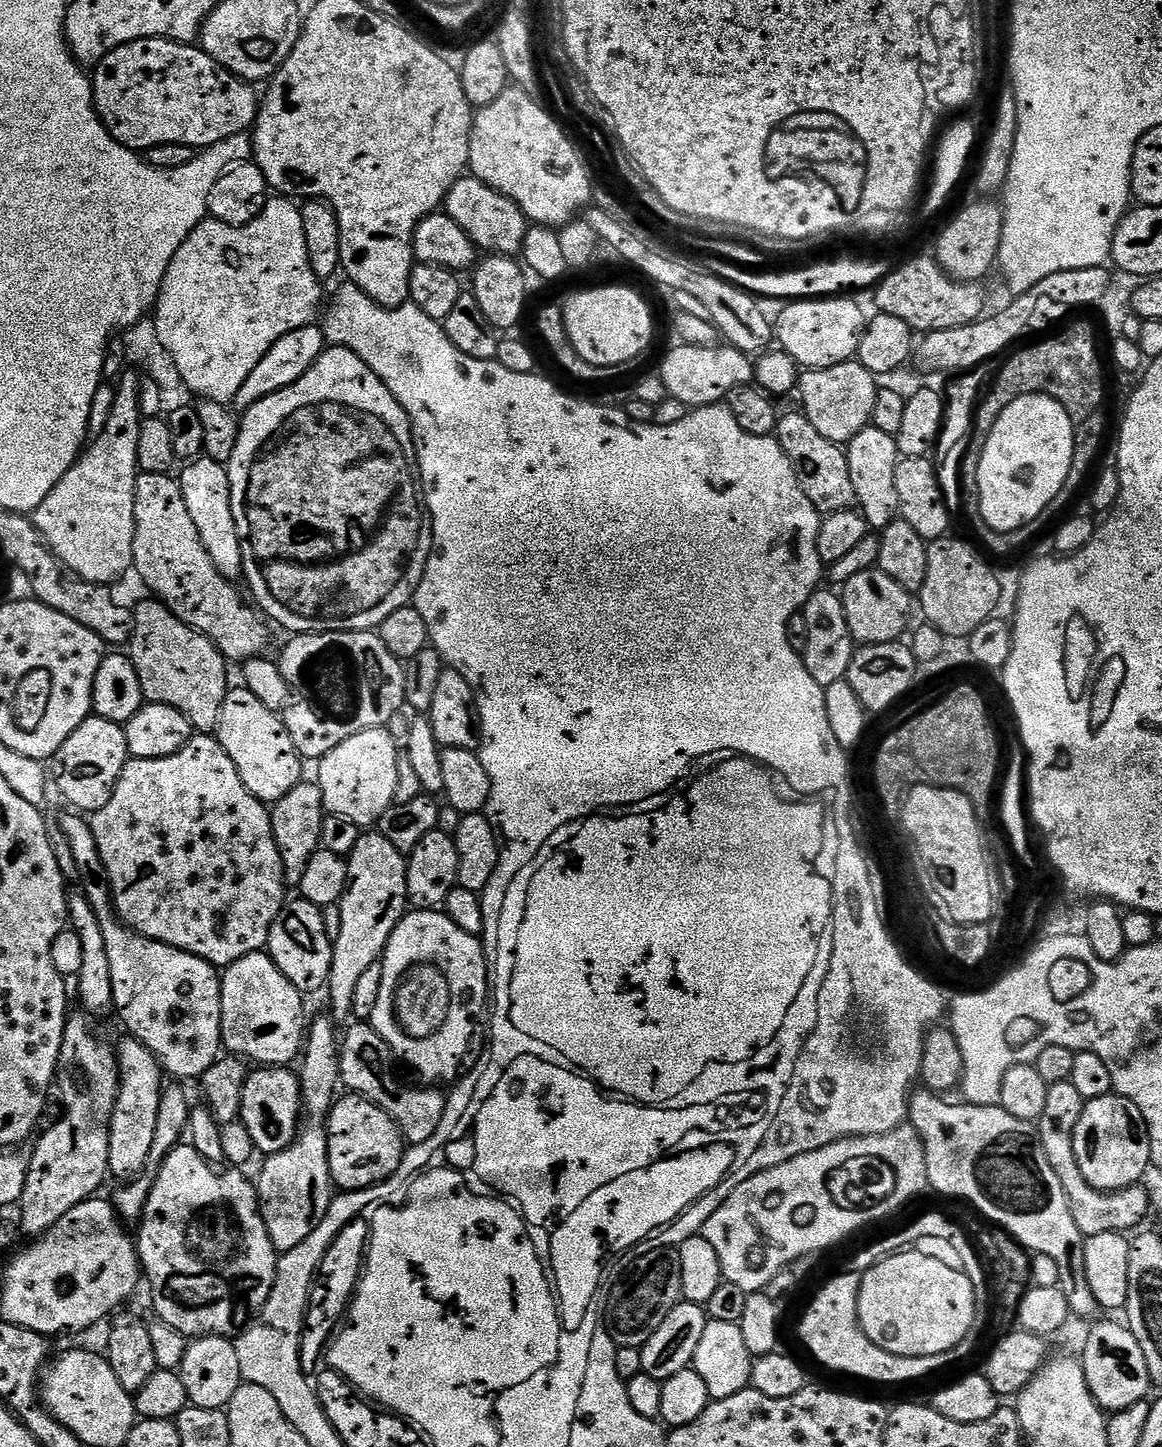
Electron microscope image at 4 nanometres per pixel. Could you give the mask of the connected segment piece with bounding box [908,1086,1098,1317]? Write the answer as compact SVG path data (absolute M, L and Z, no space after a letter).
M920 1086L908 1101L910 1126L924 1143L928 1188L969 1200L988 1219L985 1221L1013 1236L1029 1253L1054 1258L1058 1262L1059 1288L1066 1294L1073 1317L1097 1311L1090 1282L1086 1282L1086 1238L1078 1230L1074 1214L1070 1214L1062 1182L1046 1162L1037 1129L995 1104L947 1104L944 1100L943 1095Z

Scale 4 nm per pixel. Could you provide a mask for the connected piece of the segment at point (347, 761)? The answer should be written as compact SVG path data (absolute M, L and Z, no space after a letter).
M387 727L362 730L346 738L346 742L334 746L330 754L318 761L318 783L322 790L325 813L342 814L342 818L350 818L350 822L372 826L386 809L392 807L396 799L401 753L398 751L398 740L388 731Z

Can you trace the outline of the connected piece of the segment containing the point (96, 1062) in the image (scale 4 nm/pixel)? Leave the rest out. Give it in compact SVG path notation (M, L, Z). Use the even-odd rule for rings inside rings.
M77 1010L69 1020L63 1021L64 1037L62 1038L62 1050L60 1051L60 1057L58 1058L58 1066L56 1067L56 1080L58 1081L58 1092L60 1088L60 1096L64 1099L64 1117L57 1122L53 1128L45 1127L43 1129L44 1137L40 1141L37 1139L36 1153L31 1153L28 1162L28 1173L26 1174L26 1190L22 1190L22 1198L18 1205L18 1211L20 1211L20 1217L18 1217L18 1223L20 1225L20 1231L25 1237L39 1238L44 1233L50 1231L62 1218L66 1218L66 1214L70 1214L70 1210L74 1210L74 1206L78 1206L84 1200L93 1199L97 1195L96 1192L104 1184L104 1179L109 1179L110 1173L108 1170L108 1143L110 1142L110 1122L112 1121L112 1115L114 1114L114 1106L118 1102L118 1094L120 1093L120 1066L116 1061L116 1048L113 1045L108 1045L98 1033L92 1029L93 1021L89 1019L83 1011Z

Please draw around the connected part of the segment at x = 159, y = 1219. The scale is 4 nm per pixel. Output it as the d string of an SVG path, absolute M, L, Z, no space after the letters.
M181 1142L176 1145L176 1149L159 1165L158 1171L155 1173L152 1189L148 1195L148 1201L144 1207L144 1215L139 1221L140 1240L138 1236L138 1255L140 1257L140 1266L143 1275L152 1283L152 1304L156 1307L155 1315L162 1322L166 1322L170 1326L174 1326L174 1330L178 1330L183 1336L189 1338L199 1338L205 1334L209 1336L227 1336L235 1337L248 1327L250 1321L260 1312L264 1303L270 1298L271 1290L274 1288L276 1262L278 1253L275 1246L270 1242L270 1234L266 1230L266 1222L264 1215L260 1212L260 1198L258 1188L255 1183L252 1184L243 1176L243 1171L228 1170L232 1172L220 1173L208 1161L202 1159L198 1154L198 1150L193 1148L191 1143Z

